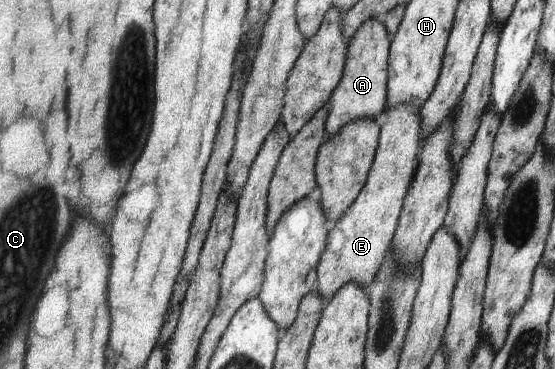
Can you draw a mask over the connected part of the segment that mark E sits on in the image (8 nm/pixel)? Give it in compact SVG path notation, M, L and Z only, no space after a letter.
M397 104L383 112L379 120L377 148L365 184L340 220L328 230L325 250L316 265L315 292L324 304L331 301L345 284L355 284L365 290L373 282L397 228L402 202L416 169L421 122L417 111L409 104Z

